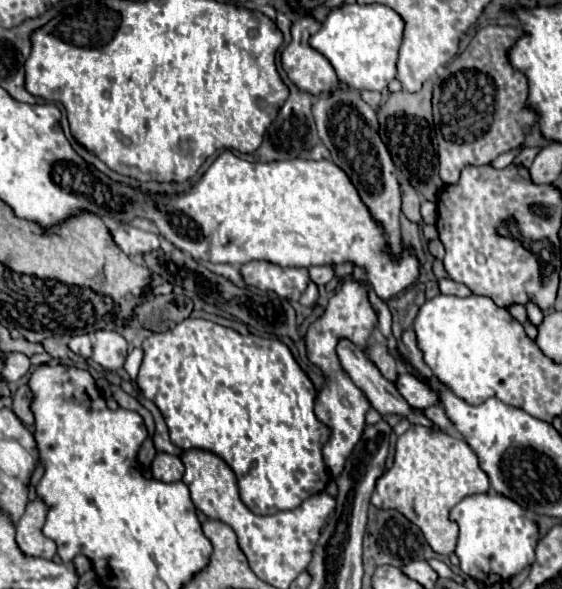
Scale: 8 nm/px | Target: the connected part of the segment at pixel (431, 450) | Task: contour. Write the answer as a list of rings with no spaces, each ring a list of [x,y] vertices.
[[[410,426],[396,440],[394,464],[378,478],[372,504],[378,510],[396,510],[416,524],[436,554],[452,554],[456,548],[458,526],[448,520],[450,510],[464,496],[488,490],[488,476],[462,438],[454,438],[440,430],[432,432],[424,426]]]

